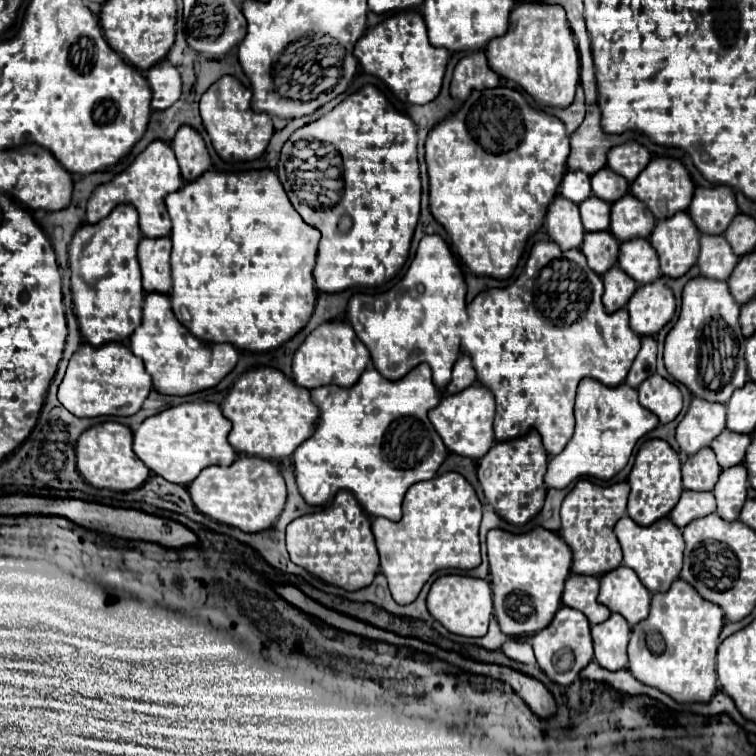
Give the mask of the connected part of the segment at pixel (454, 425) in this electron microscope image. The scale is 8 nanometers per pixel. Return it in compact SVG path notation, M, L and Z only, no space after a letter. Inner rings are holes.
M471 385L455 395L447 395L441 403L429 411L429 419L435 431L441 435L445 447L457 455L481 459L495 443L493 422L495 417L495 397L483 385Z

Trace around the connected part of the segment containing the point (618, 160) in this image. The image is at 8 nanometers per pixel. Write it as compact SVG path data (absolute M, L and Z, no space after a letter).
M637 141L617 145L607 155L607 165L615 173L623 175L629 183L637 179L637 175L647 167L649 161L651 161L651 153L647 151L647 147L639 145Z

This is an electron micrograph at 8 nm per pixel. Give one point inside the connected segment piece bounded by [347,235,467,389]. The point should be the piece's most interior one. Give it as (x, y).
(400, 331)

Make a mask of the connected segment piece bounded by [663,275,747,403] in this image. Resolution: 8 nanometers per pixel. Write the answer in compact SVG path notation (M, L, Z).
M695 277L691 279L685 289L683 289L683 303L681 303L681 313L679 313L679 319L677 323L673 325L673 329L667 333L667 339L665 339L665 351L663 351L663 357L665 357L665 367L669 371L669 375L673 379L677 379L679 383L683 383L695 397L701 397L701 399L707 399L707 401L717 401L717 403L727 403L731 393L739 387L743 387L747 383L747 371L745 371L745 363L737 363L733 373L731 373L731 379L729 383L725 383L721 389L717 391L711 391L707 389L703 383L701 383L701 377L699 377L699 331L703 329L705 323L709 323L713 317L723 317L725 323L739 335L739 305L735 303L735 299L731 297L729 293L729 287L725 281L717 281L717 279L707 279L707 277Z

